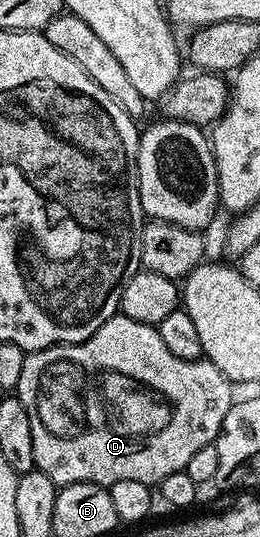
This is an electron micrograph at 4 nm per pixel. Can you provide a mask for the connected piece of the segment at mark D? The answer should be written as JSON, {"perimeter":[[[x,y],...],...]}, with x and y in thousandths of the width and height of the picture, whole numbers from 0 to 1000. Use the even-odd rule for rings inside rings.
{"perimeter":[[[462,581],[415,594],[338,633],[319,637],[258,637],[246,644],[192,644],[181,652],[138,652],[104,657],[92,670],[92,685],[77,691],[77,715],[62,728],[62,739],[92,752],[108,765],[108,782],[123,795],[123,849],[142,875],[169,879],[185,894],[200,894],[212,905],[235,909],[262,901],[335,898],[373,905],[419,907],[446,901],[446,894],[538,894],[538,901],[592,909],[631,894],[631,886],[662,886],[662,879],[712,875],[723,857],[769,842],[769,834],[812,829],[838,814],[846,797],[862,790],[862,775],[877,775],[888,756],[908,747],[908,736],[892,728],[892,713],[865,704],[788,665],[754,670],[708,670],[692,663],[662,663],[631,633],[615,633],[615,618],[604,611],[569,603],[538,603]]]}

